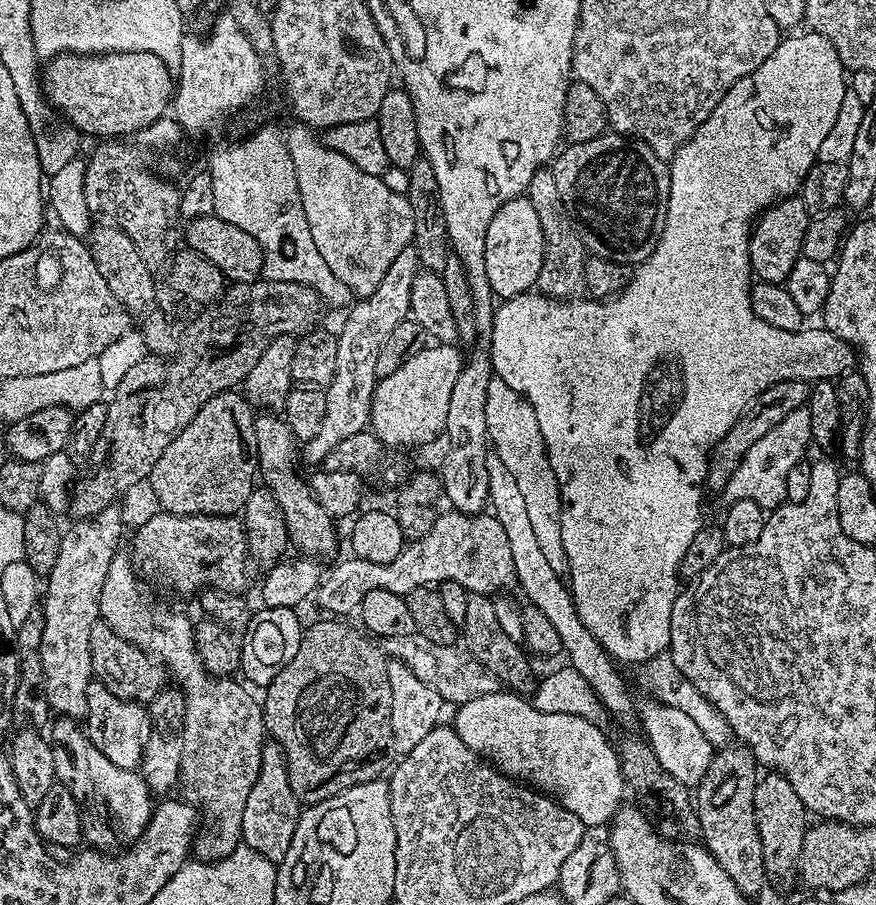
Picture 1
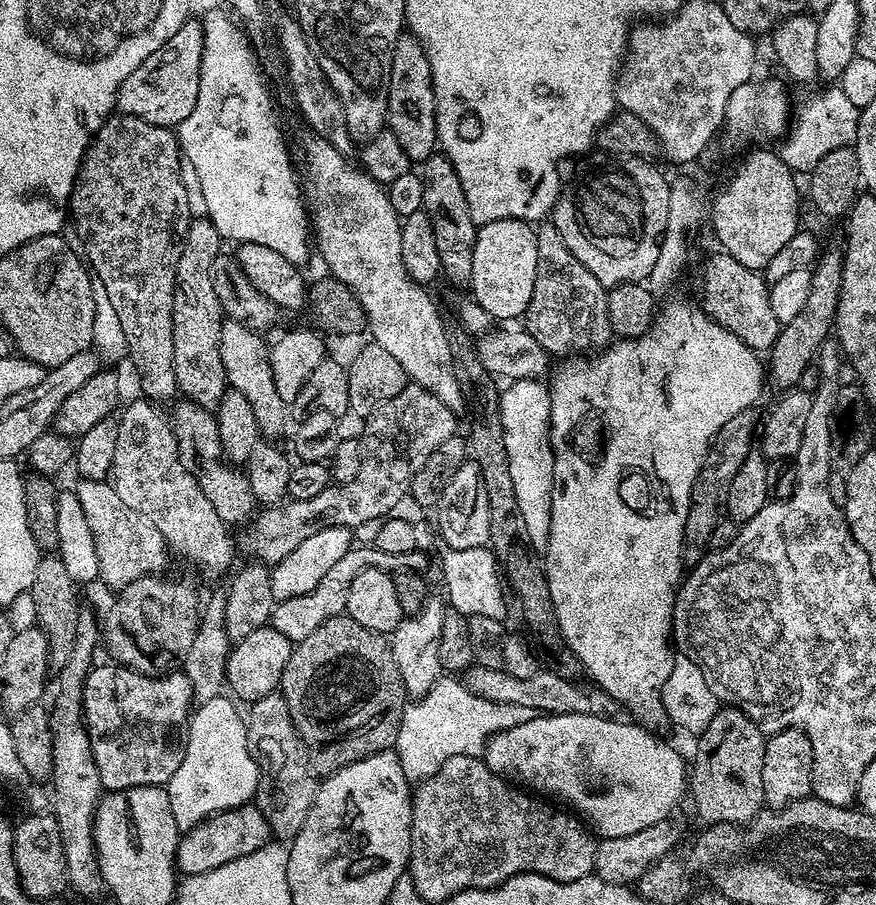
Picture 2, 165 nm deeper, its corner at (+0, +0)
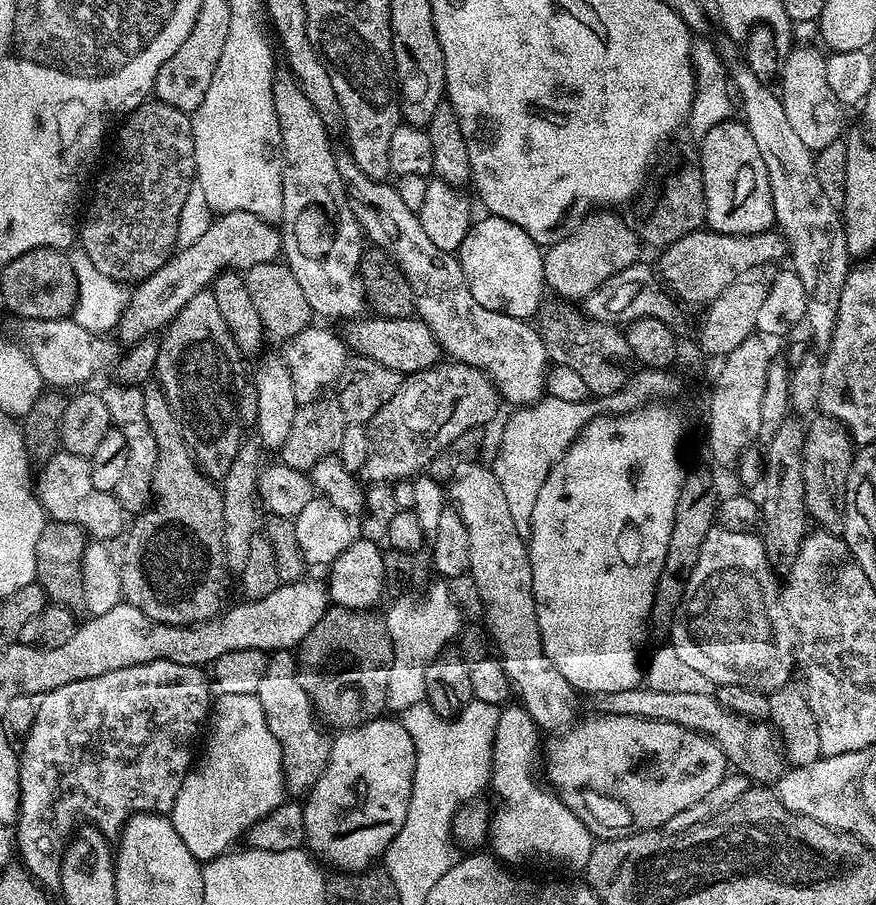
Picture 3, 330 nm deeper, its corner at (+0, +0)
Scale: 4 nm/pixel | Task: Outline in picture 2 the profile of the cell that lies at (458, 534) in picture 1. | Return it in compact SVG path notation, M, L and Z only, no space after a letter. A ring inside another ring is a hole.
M352 546L349 551L321 579L318 586L308 594L302 594L301 597L286 598L279 601L272 610L271 627L278 630L278 634L286 634L286 638L293 642L299 642L310 638L322 622L326 622L335 616L345 615L344 607L346 606L346 594L350 594L350 582L358 574L362 574L364 568L380 568L384 572L395 573L397 570L407 570L409 572L423 573L424 567L427 566L428 560L422 554L423 551L417 550L407 552L406 554L386 554L374 546L368 548L358 548Z

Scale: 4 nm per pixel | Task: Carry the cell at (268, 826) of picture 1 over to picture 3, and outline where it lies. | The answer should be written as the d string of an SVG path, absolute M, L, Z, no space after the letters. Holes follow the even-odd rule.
M277 650L268 656L266 670L262 674L262 682L258 682L255 696L262 702L270 734L280 740L287 795L292 798L307 797L318 778L322 778L322 770L326 770L330 736L327 736L329 733L312 711L312 703L298 675L297 657L291 651Z

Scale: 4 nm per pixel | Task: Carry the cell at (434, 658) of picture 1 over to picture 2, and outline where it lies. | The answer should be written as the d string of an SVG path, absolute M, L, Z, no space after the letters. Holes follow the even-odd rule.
M476 664L463 673L462 683L469 691L482 698L488 698L490 702L510 702L510 706L531 706L533 710L553 716L591 714L603 720L615 720L622 712L620 703L610 698L606 690L595 686L589 687L584 682L567 680L551 670L535 672L530 678L514 678L503 668L487 668Z

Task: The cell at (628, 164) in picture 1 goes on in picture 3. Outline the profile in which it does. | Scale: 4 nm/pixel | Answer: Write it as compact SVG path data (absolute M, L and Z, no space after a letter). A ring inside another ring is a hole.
M596 210L588 216L576 232L561 238L557 244L552 244L544 252L544 283L549 289L557 292L555 294L564 302L582 302L606 278L626 270L631 264L637 263L636 256L642 249L641 241L637 233L633 231L620 216L615 216L612 210ZM593 215L593 216L592 216ZM629 228L629 229L628 229Z

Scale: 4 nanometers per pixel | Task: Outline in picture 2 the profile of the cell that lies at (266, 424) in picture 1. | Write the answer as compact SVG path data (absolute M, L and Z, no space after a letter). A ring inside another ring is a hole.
M225 319L221 326L221 360L225 367L227 387L231 391L242 394L246 402L254 410L254 418L258 418L261 433L268 438L280 438L284 427L288 424L290 406L282 402L274 383L274 370L270 370L270 344L263 340L261 333L254 328L248 328L242 322Z

